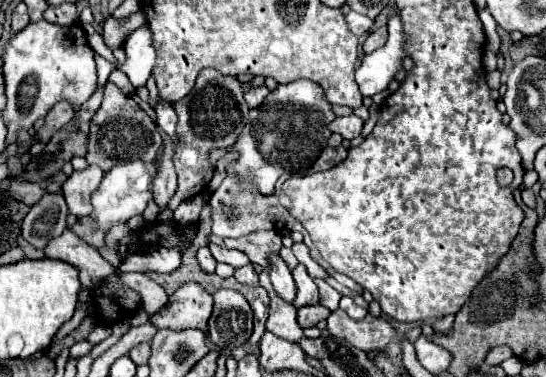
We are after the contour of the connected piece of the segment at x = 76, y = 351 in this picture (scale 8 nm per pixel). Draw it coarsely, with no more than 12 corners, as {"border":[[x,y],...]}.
{"border":[[87,340],[77,342],[70,348],[69,357],[84,357],[94,344]]}

